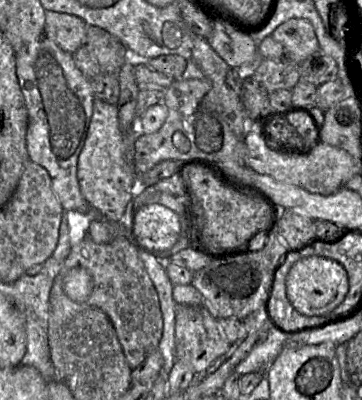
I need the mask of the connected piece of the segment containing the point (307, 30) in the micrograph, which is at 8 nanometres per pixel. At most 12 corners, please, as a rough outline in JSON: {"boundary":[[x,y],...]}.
{"boundary":[[291,18],[271,34],[301,64],[320,50],[312,24]]}

